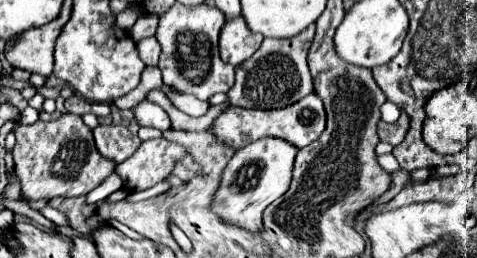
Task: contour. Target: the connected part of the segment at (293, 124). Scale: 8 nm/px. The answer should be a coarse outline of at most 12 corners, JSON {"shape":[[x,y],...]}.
{"shape":[[312,92],[280,110],[230,106],[216,138],[235,150],[276,136],[296,148],[324,132],[326,112]]}

